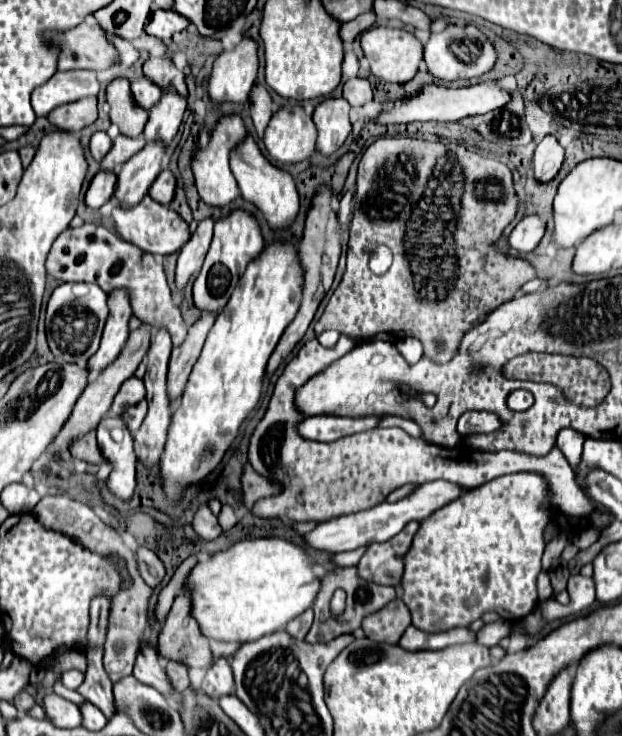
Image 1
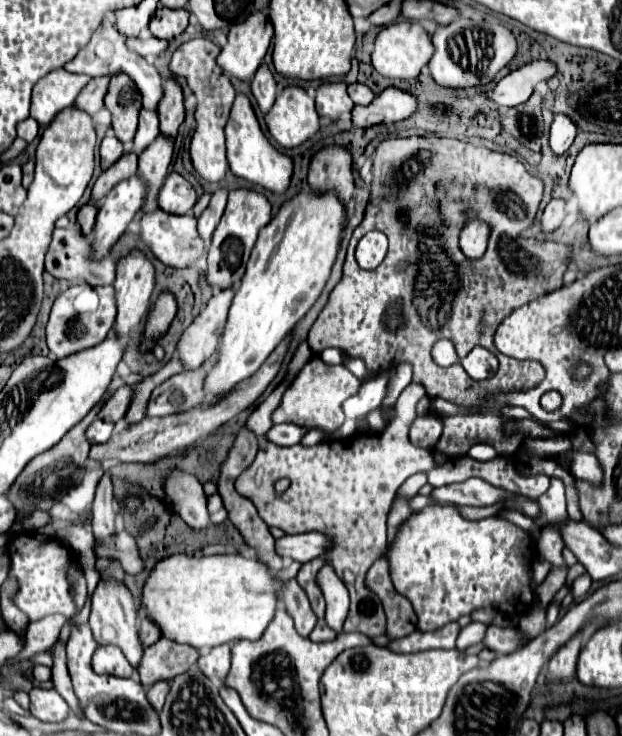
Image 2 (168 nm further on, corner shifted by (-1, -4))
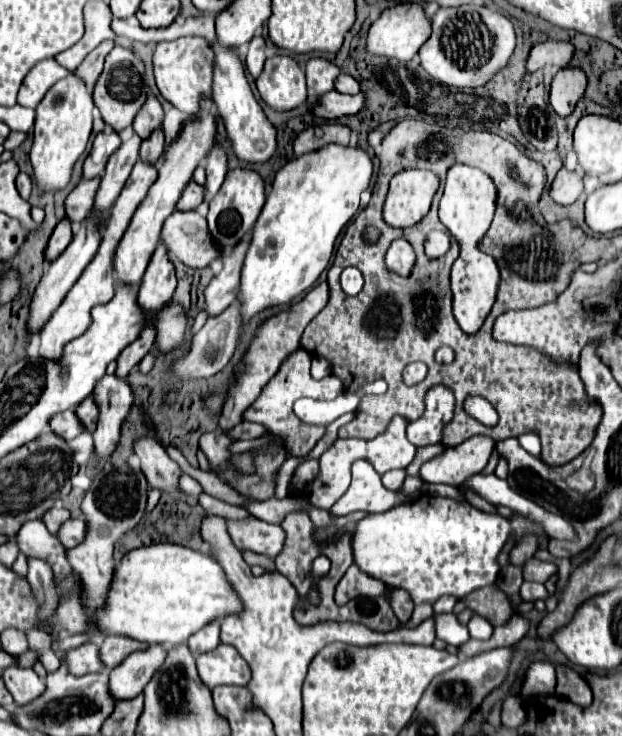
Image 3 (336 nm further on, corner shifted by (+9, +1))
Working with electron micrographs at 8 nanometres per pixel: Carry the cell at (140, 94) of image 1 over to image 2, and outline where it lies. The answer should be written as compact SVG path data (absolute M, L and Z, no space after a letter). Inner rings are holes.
M140 109L140 123L138 123L138 133L134 137L134 151L142 153L144 147L148 147L156 135L160 133L160 121L158 121L158 113L156 109Z

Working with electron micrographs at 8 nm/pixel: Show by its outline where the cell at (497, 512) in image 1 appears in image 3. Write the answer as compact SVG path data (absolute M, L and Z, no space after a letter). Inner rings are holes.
M420 494L414 500L394 506L392 510L380 512L380 514L366 514L352 532L352 552L354 552L354 564L370 574L372 578L382 580L388 586L404 588L414 598L414 604L430 602L434 604L440 596L450 594L456 598L464 598L466 594L490 586L498 578L498 554L502 552L504 544L508 542L510 535L515 537L517 543L526 533L534 533L540 541L540 549L546 549L549 538L536 523L524 516L512 513L510 518L500 514L490 514L474 508L468 502L436 496L436 494Z

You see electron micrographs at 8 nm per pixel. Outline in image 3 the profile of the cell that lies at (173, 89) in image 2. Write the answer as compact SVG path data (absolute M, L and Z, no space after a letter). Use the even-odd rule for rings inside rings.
M156 130L148 140L142 142L142 146L140 146L140 160L156 164L156 160L160 158L162 152L164 152L164 132Z

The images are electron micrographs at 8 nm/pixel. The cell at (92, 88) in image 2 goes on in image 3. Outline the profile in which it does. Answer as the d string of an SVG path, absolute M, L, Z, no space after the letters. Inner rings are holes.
M104 40L102 44L98 44L98 48L94 48L94 52L90 52L90 56L86 56L86 60L78 66L76 74L86 82L88 88L92 88L102 72L104 66L104 56L114 48L114 44L110 44L110 40Z

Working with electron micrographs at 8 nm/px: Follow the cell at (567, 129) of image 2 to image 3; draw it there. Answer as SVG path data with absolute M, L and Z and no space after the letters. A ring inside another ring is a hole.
M560 68L552 80L550 104L560 116L568 116L576 102L584 96L588 78L582 68Z

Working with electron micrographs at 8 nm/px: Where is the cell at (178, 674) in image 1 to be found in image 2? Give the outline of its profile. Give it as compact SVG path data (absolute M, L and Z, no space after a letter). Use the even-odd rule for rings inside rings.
M158 681L154 685L148 687L148 701L154 705L154 709L162 709L164 707L164 701L166 701L166 695L168 695L168 681Z

